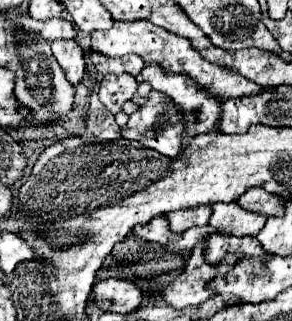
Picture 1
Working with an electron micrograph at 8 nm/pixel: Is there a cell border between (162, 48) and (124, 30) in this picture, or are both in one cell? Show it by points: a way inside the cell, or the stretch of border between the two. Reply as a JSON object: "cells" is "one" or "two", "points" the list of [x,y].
{"cells":"one","points":[[156,47]]}

